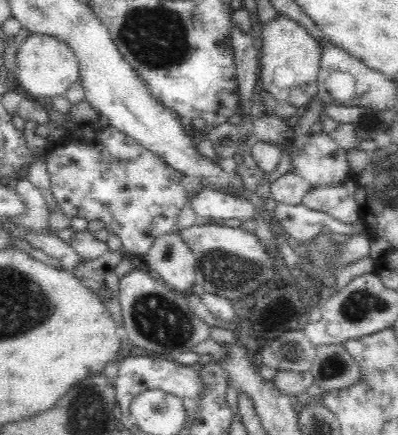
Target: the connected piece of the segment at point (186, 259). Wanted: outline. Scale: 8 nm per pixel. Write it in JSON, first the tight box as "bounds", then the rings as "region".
{"bounds":[143,232,195,294],"region":[[[177,232],[161,235],[154,240],[152,247],[143,255],[150,276],[162,282],[170,291],[189,294],[195,283],[195,258],[186,242]]]}

